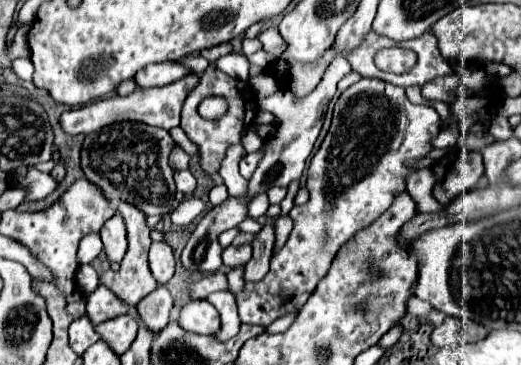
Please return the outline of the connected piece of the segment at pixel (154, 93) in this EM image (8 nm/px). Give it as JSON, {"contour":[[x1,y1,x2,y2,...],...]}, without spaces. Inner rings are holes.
{"contour":[[190,73,190,75,184,75,182,79,170,83,170,85,164,85,164,87,150,87,150,89,140,89,140,91,134,91,126,97,108,97,108,99,102,99,102,101,94,101,94,103,88,103,80,109,68,109,66,113,62,113,62,129,70,135,78,135,78,133,94,133,110,123,118,123,118,121,142,121,146,125,152,125,152,127,162,127,162,129,172,129,180,123,180,107,186,99,186,95,198,85,198,73]]}

